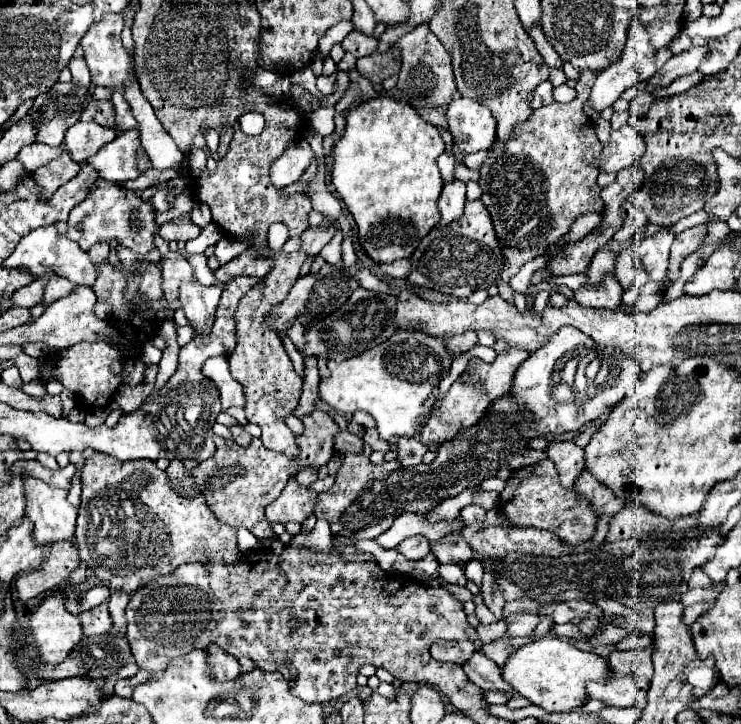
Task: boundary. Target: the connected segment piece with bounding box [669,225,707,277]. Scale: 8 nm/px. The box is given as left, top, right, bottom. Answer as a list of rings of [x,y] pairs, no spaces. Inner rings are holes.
[[[695,225],[675,237],[675,243],[671,247],[671,263],[669,263],[669,271],[673,277],[679,275],[681,261],[699,249],[699,245],[705,239],[705,233],[707,233],[707,225]]]

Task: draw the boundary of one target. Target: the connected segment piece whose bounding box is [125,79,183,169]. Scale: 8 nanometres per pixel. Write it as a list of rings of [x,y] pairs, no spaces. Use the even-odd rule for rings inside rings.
[[[129,79],[129,87],[125,87],[125,97],[129,99],[133,115],[139,123],[141,143],[147,155],[151,157],[153,167],[155,169],[169,169],[169,167],[177,169],[183,161],[183,153],[159,125],[159,119],[155,117],[147,99],[141,95],[139,83],[135,79]]]

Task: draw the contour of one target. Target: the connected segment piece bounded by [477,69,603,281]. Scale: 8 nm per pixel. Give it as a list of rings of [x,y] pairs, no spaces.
[[[585,69],[577,81],[577,99],[571,103],[551,103],[541,109],[535,109],[533,115],[517,127],[517,135],[509,139],[509,143],[493,143],[487,151],[487,159],[479,169],[479,187],[483,189],[481,201],[491,213],[493,229],[497,231],[497,239],[501,239],[501,253],[505,255],[505,271],[503,279],[509,281],[527,261],[543,255],[553,243],[563,237],[577,215],[589,211],[603,211],[601,187],[597,185],[597,165],[589,161],[597,161],[601,153],[601,141],[593,131],[591,119],[583,113],[583,105],[589,99],[591,87],[597,79],[597,71]]]

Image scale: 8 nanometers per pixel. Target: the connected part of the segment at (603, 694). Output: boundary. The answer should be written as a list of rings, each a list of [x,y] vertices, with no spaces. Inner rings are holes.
[[[651,647],[645,649],[631,649],[631,651],[613,651],[609,655],[609,667],[613,667],[615,677],[609,679],[609,683],[589,683],[587,693],[591,699],[601,699],[603,703],[611,707],[645,707],[645,695],[649,691],[649,679],[653,677],[653,665],[651,665]]]

